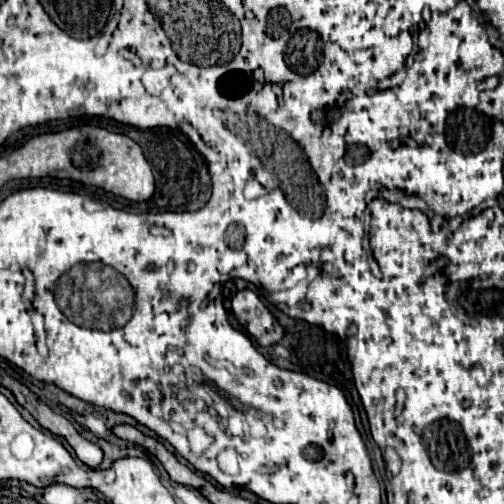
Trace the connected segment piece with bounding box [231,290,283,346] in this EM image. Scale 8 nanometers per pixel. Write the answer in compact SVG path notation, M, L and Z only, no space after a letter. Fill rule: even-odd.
M239 290L231 302L233 314L259 346L273 346L283 338L283 328L253 290Z

